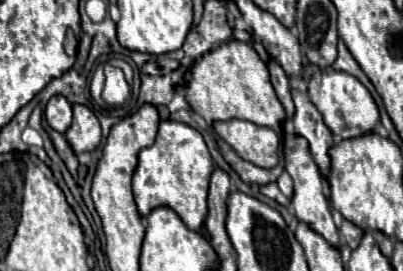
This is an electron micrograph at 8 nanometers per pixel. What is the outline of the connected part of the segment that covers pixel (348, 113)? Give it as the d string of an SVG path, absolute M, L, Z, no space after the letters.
M326 69L322 73L320 81L310 79L308 81L308 95L310 95L310 101L316 105L316 109L322 113L324 123L328 125L328 129L332 131L332 135L338 141L368 135L380 123L380 111L370 95L370 91L356 77L352 77L344 71Z

